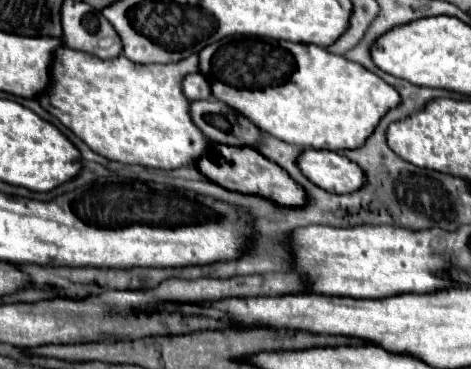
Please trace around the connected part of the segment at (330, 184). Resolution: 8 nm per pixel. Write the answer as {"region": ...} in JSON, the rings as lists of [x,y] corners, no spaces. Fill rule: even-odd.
{"region":[[[306,150],[298,158],[298,166],[306,178],[332,194],[350,194],[366,184],[364,170],[338,152]]]}

